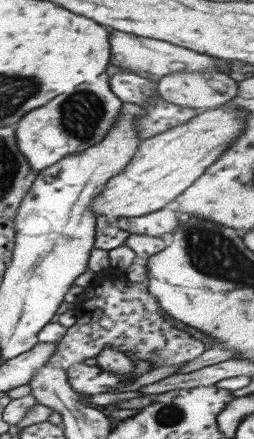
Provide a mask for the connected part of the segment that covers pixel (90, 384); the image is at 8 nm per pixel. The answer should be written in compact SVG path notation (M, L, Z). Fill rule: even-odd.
M85 363L71 365L67 370L69 384L83 396L113 392L132 382L133 371L120 375L103 370L99 365L89 366Z

